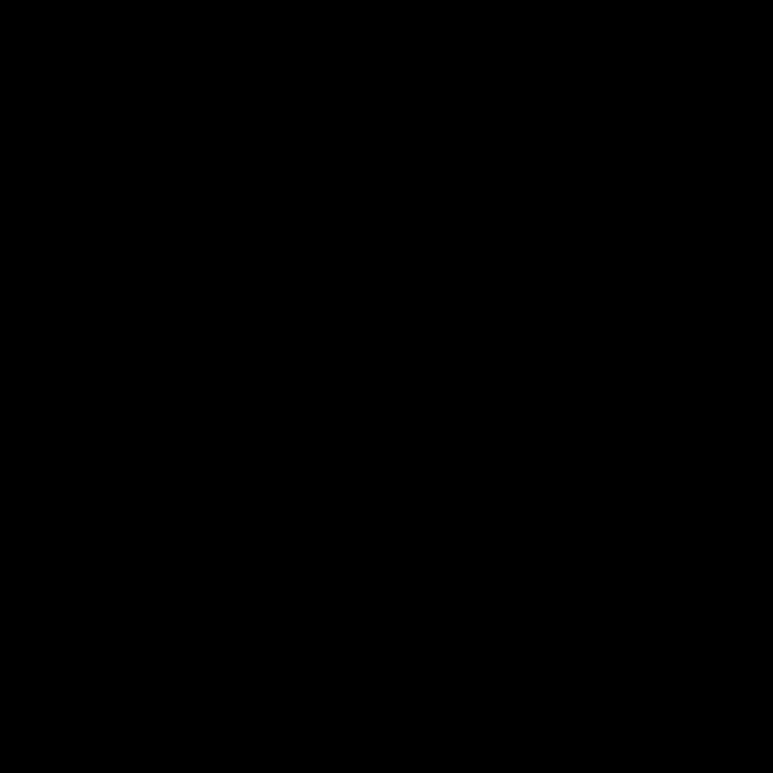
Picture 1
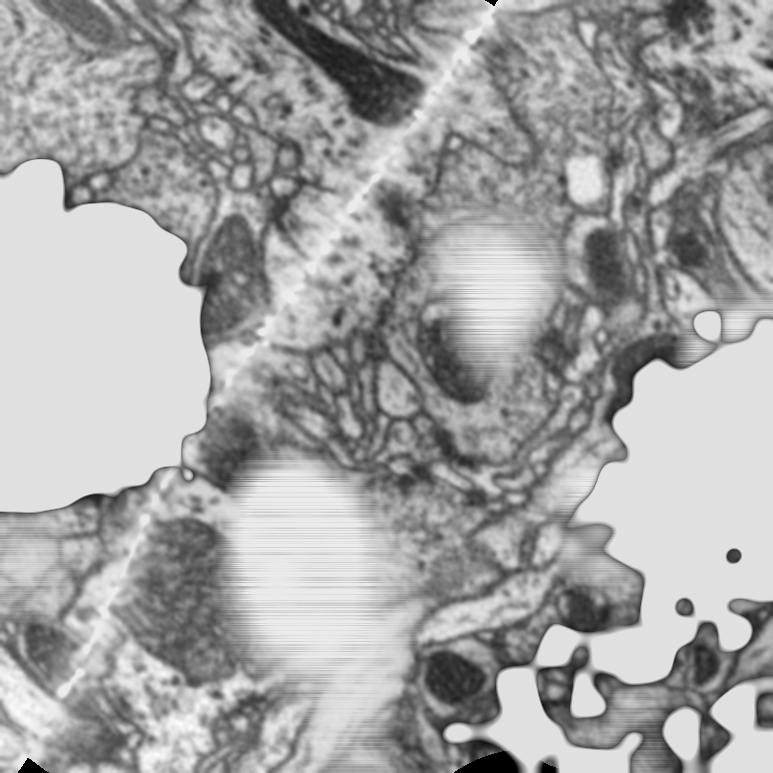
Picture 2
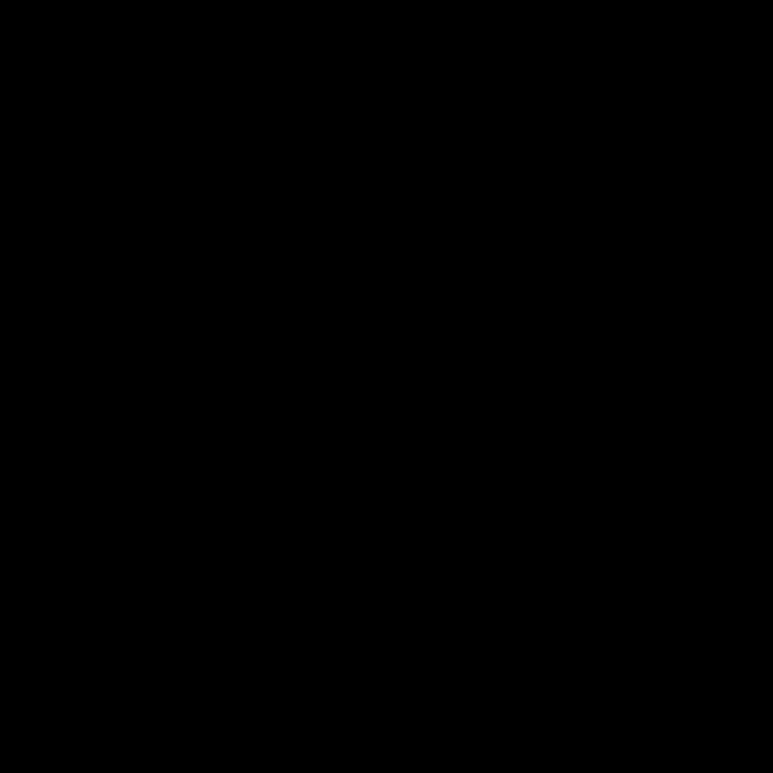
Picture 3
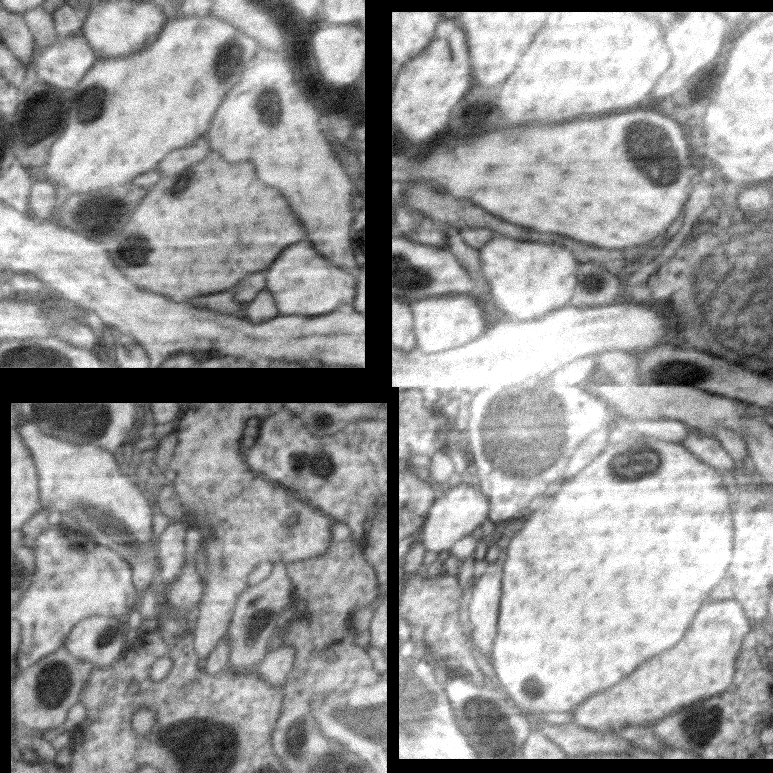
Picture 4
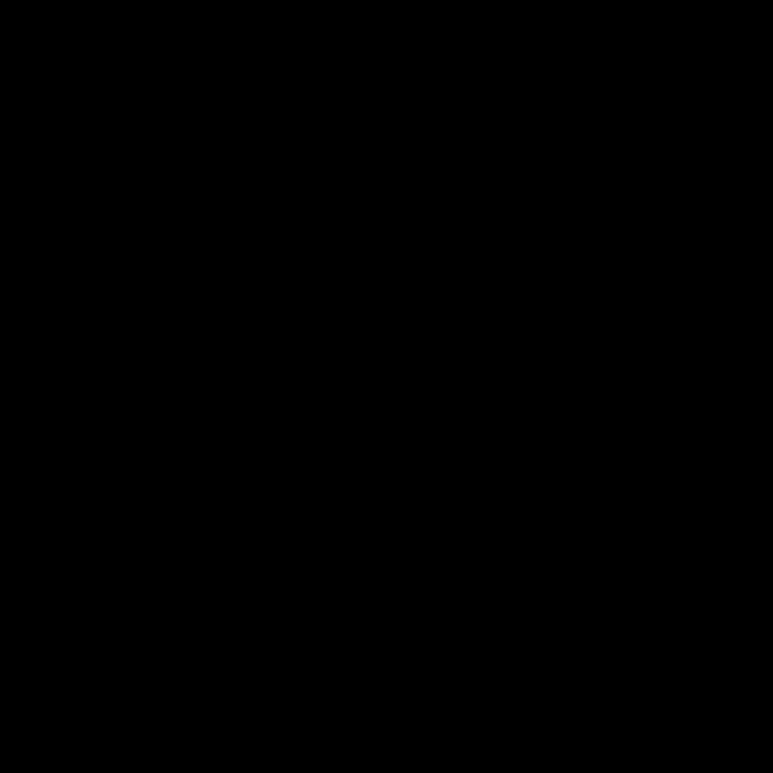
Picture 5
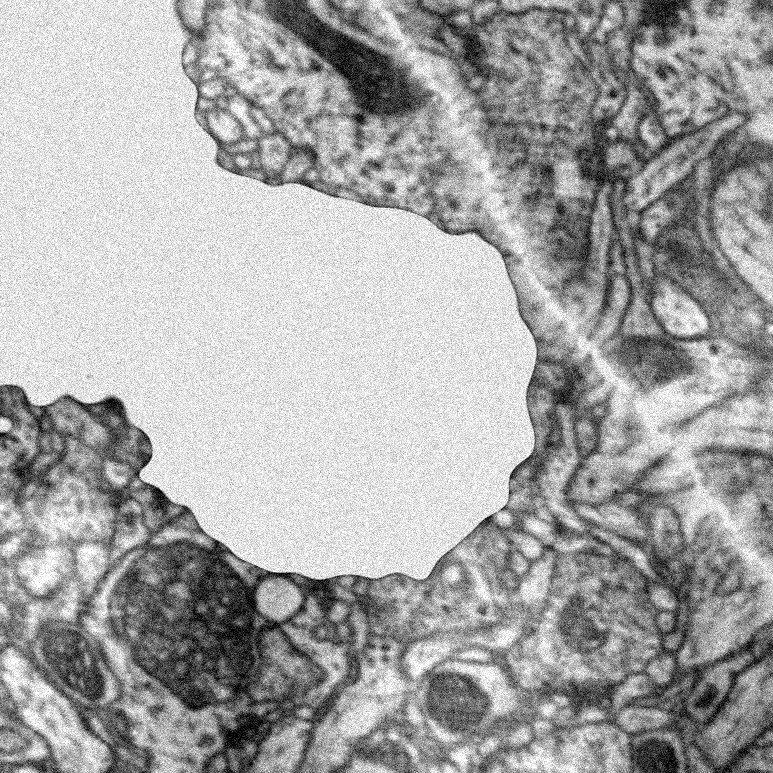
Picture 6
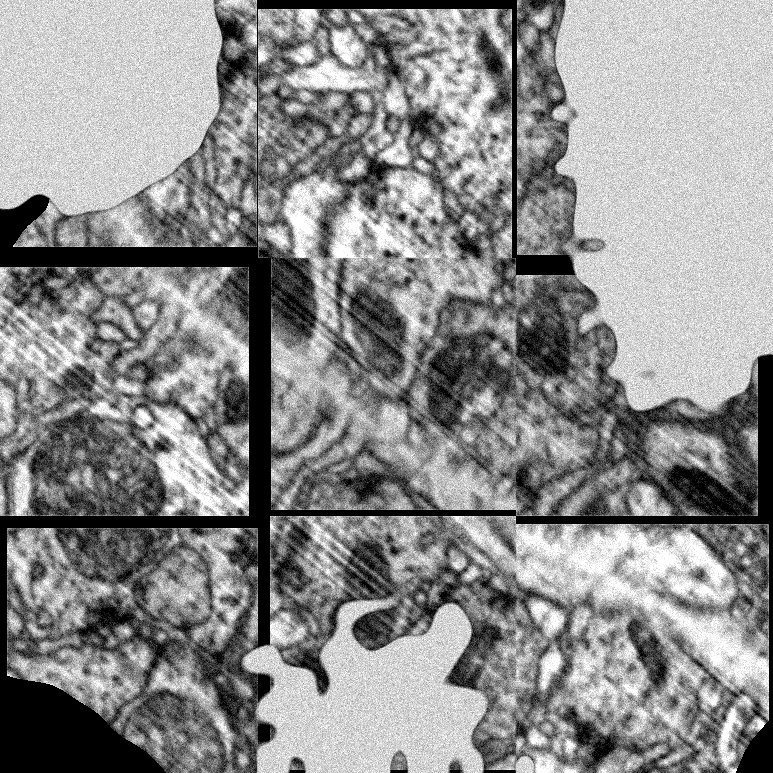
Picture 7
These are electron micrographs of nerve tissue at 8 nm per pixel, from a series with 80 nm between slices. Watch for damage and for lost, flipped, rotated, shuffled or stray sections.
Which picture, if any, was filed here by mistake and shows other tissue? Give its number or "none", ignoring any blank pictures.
4

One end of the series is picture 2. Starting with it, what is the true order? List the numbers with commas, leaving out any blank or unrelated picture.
2, 6, 7

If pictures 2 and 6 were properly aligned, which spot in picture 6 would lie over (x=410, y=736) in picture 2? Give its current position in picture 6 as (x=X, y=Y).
(x=411, y=758)

